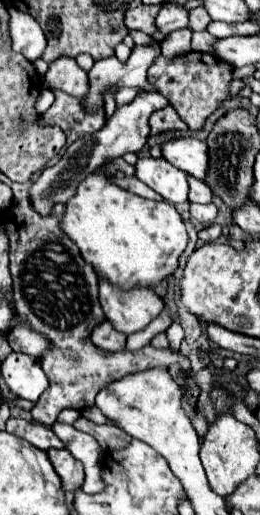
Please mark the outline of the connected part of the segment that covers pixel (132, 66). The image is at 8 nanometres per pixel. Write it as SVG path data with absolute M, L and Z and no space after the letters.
M135 46L131 58L127 64L121 64L115 56L97 60L95 66L89 70L89 84L91 90L85 96L85 108L95 110L103 106L103 96L101 90L107 90L111 86L115 88L125 88L125 86L139 86L143 90L149 88L147 82L147 68L151 62L157 58L157 48L145 48L145 46Z

